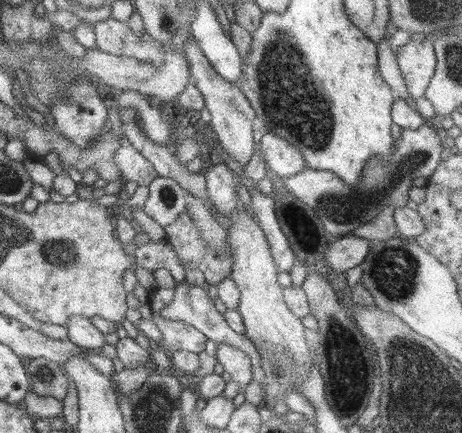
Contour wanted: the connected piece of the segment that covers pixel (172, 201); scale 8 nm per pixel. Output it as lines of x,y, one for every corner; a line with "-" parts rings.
156,177
147,187
149,195
143,211
161,227
172,224
179,214
187,210
187,191
172,178

